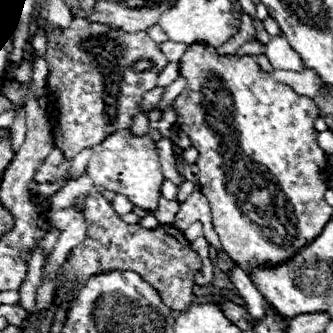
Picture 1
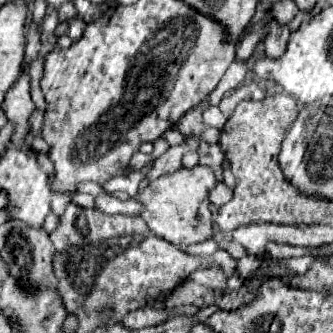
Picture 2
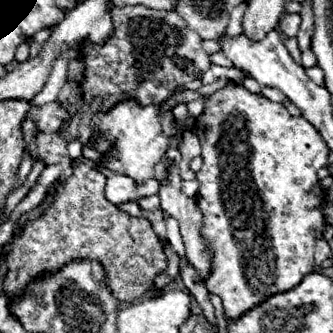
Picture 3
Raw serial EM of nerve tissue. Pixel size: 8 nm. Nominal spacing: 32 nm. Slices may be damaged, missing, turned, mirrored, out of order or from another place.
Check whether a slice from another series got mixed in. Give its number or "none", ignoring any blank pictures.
none

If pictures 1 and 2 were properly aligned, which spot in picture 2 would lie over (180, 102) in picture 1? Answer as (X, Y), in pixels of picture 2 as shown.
(105, 179)

